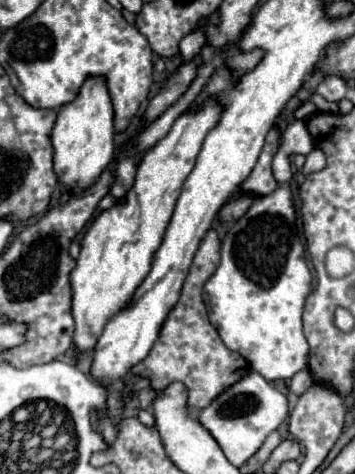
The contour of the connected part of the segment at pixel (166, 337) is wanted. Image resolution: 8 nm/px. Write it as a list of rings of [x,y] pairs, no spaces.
[[[209,230],[193,258],[189,276],[181,290],[181,298],[161,328],[157,344],[151,348],[149,356],[133,368],[135,374],[151,378],[153,390],[161,390],[165,388],[165,384],[181,380],[189,390],[189,408],[193,410],[207,408],[221,392],[225,392],[225,388],[233,386],[249,372],[247,360],[239,352],[229,350],[221,342],[217,330],[211,326],[207,318],[207,308],[203,304],[201,294],[203,284],[217,270],[217,266],[219,266],[219,238],[215,230]]]

